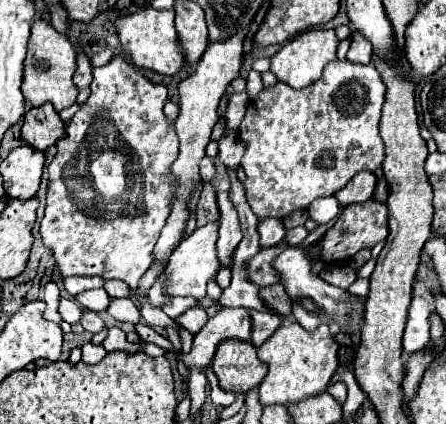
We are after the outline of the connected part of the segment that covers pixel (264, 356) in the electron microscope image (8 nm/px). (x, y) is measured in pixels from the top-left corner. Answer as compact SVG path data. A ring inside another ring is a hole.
M291 316L283 318L279 330L257 350L259 360L269 366L269 372L259 386L259 402L263 406L289 406L323 392L337 370L337 348L327 324L321 324L317 332L305 332Z

